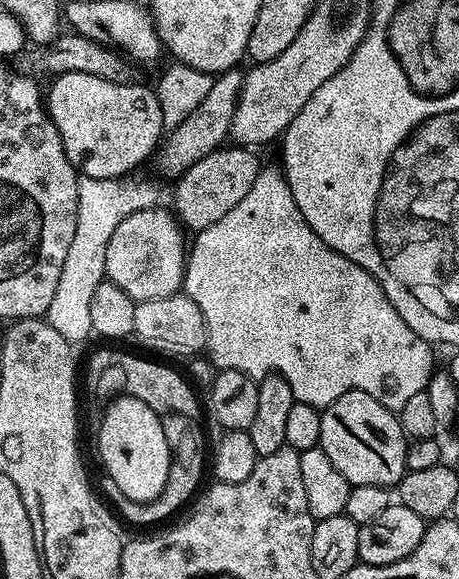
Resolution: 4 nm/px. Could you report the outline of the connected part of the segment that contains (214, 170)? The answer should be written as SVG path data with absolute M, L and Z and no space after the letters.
M220 146L193 166L187 168L176 180L173 211L184 228L198 231L217 223L253 187L261 168L254 150L246 146Z

